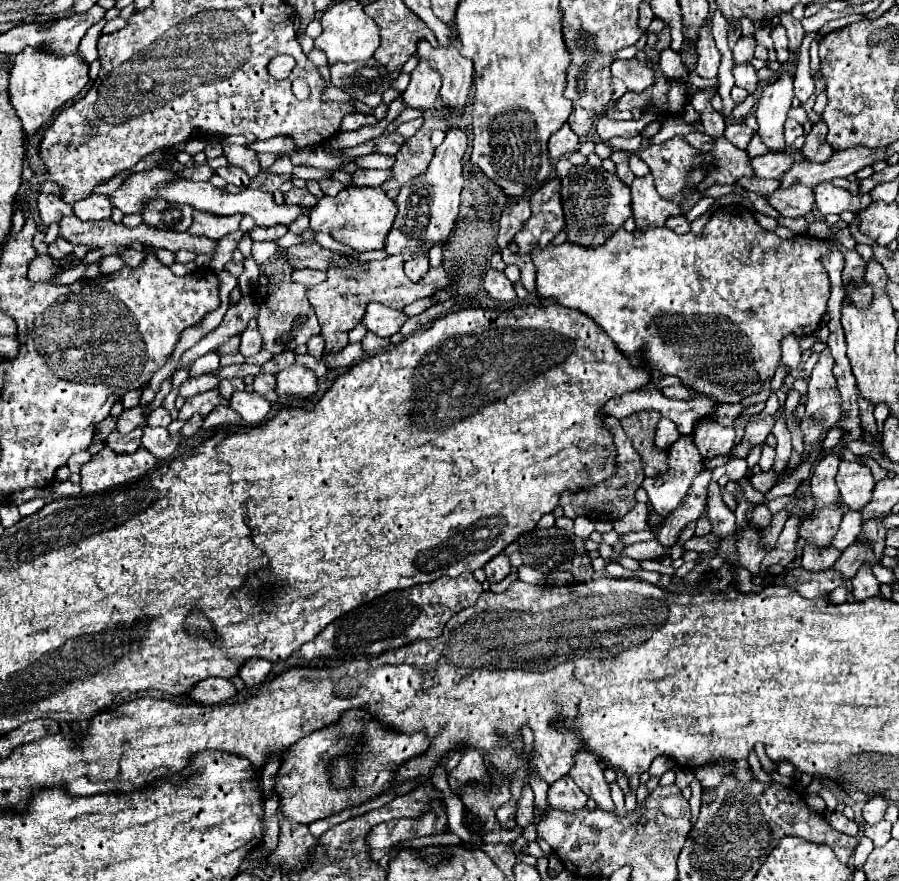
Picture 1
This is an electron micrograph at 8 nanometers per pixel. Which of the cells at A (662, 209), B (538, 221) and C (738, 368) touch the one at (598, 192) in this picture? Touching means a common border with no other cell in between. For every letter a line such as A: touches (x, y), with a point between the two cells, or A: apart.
A: touches (631, 201)
B: touches (561, 204)
C: touches (596, 247)

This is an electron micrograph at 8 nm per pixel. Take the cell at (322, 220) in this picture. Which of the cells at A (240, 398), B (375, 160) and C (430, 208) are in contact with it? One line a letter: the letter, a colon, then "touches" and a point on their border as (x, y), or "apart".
A: apart
B: apart
C: touches (391, 224)

